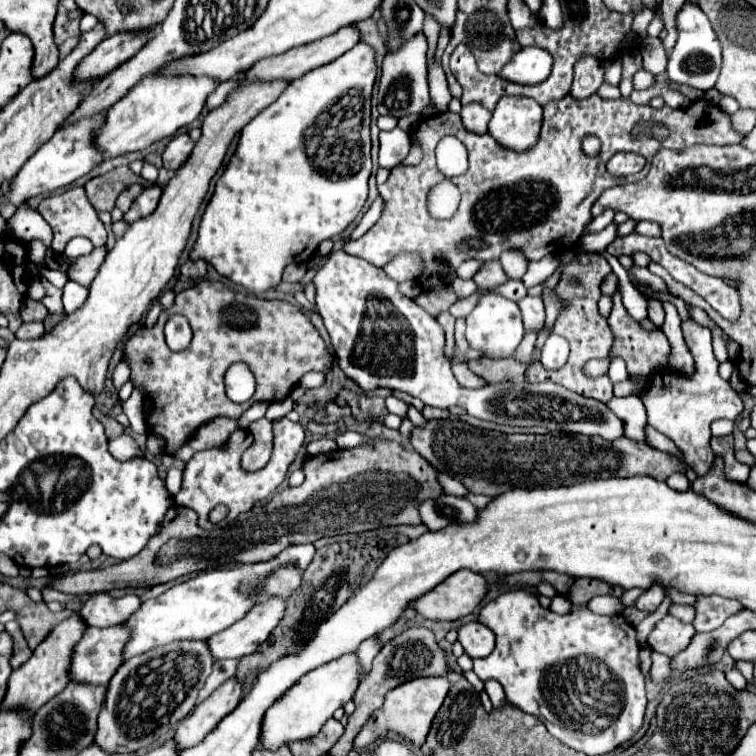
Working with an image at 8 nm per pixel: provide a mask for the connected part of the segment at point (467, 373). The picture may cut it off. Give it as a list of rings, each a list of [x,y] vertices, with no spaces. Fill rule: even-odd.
[[[454,363],[454,365],[452,365],[452,371],[454,371],[456,381],[458,381],[462,387],[466,387],[466,389],[480,389],[480,387],[484,387],[484,383],[486,383],[482,377],[474,375],[474,373],[468,369],[466,363]]]

